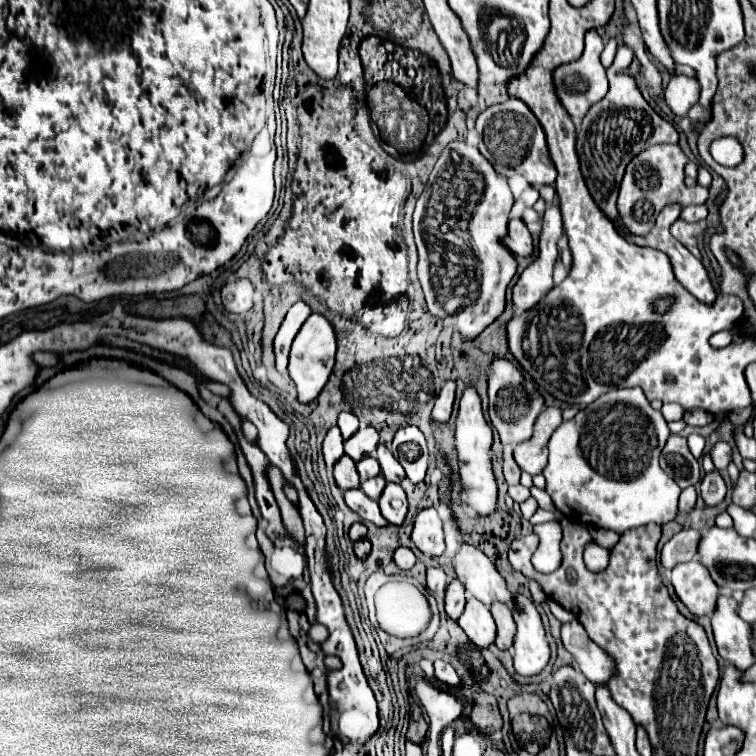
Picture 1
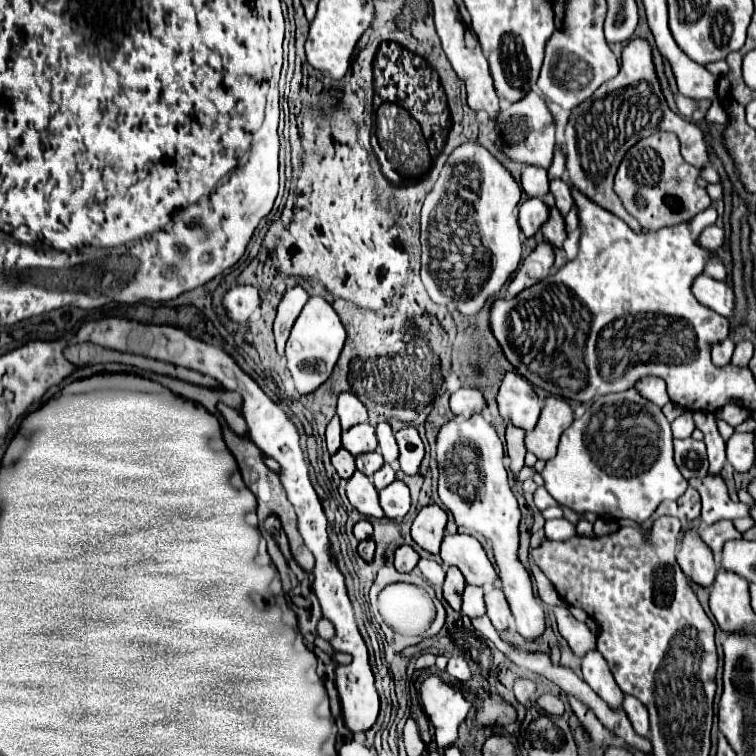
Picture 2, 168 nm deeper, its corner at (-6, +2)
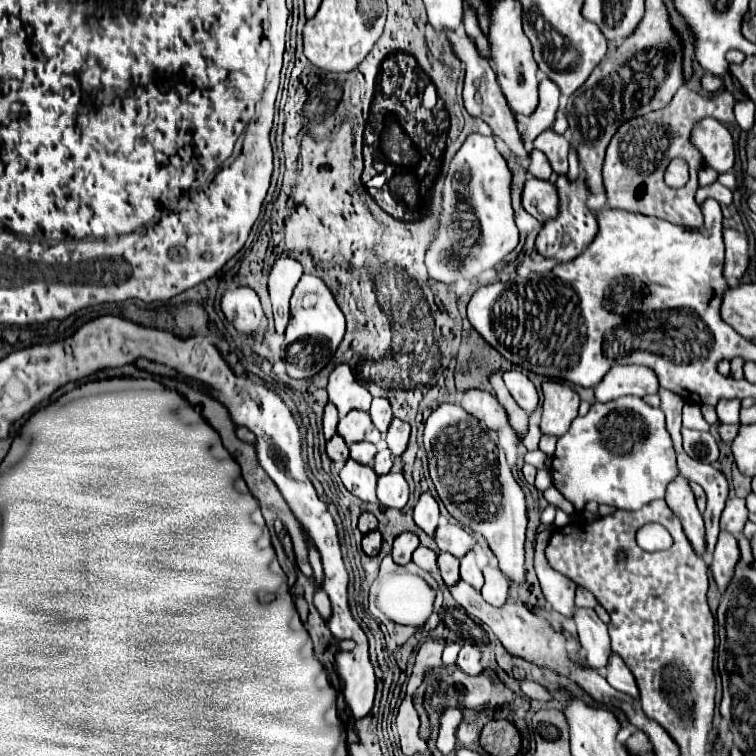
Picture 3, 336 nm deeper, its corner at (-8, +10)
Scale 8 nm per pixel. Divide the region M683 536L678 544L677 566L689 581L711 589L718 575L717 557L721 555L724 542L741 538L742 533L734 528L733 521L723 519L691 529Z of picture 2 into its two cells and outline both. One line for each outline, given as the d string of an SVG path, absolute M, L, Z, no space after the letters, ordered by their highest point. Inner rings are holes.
M723 519L713 522L710 525L702 525L697 528L702 542L705 542L707 549L713 552L713 555L720 556L725 541L729 539L738 539L742 533L734 528L731 520Z
M691 529L683 536L681 544L678 544L677 566L689 581L711 589L719 571L717 556L701 541L697 529Z

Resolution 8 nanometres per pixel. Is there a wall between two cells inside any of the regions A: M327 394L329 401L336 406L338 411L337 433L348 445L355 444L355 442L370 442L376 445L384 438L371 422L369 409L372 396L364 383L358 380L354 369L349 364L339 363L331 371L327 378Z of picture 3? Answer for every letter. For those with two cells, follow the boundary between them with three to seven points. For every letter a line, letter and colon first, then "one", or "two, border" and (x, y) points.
A: two, border (368, 411), (351, 409), (339, 417)

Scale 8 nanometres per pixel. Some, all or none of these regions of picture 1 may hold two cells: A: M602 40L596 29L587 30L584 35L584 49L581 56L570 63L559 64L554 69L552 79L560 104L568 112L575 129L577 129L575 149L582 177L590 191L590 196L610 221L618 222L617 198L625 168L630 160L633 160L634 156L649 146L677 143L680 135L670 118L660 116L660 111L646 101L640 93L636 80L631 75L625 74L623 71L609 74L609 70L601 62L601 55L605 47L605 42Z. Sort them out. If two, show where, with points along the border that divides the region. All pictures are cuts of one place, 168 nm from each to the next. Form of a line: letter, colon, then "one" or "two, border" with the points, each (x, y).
A: two, border (609, 74), (606, 93), (584, 114), (578, 129)

